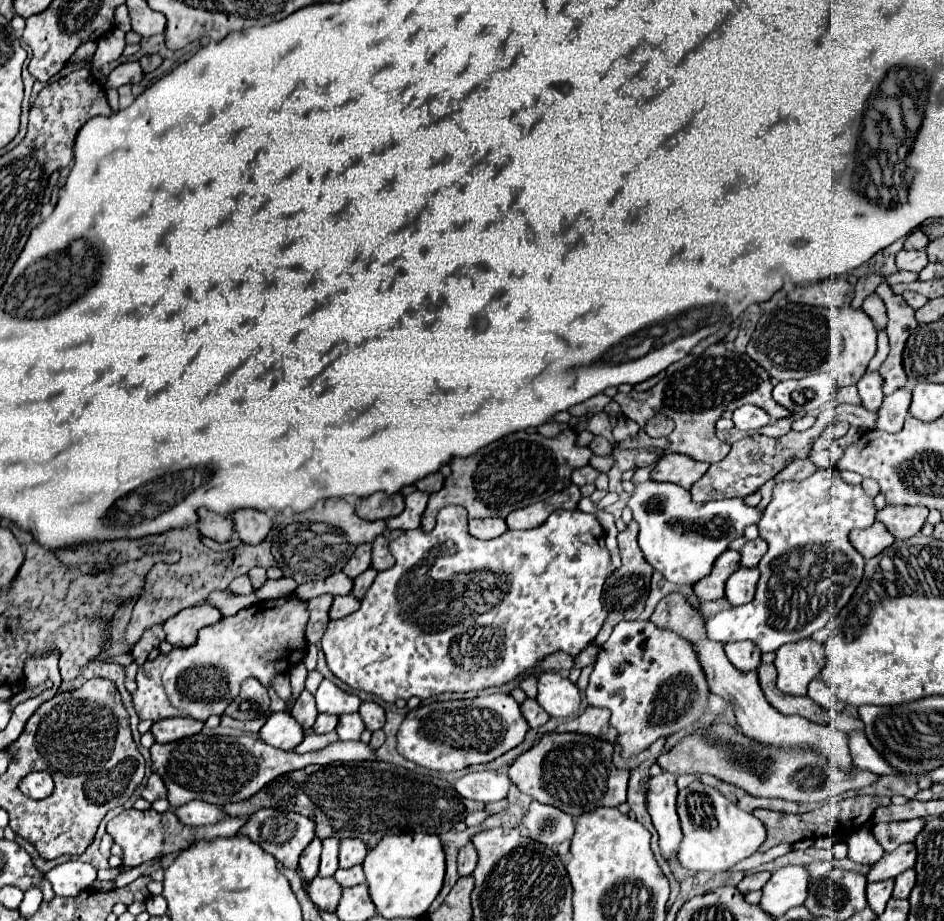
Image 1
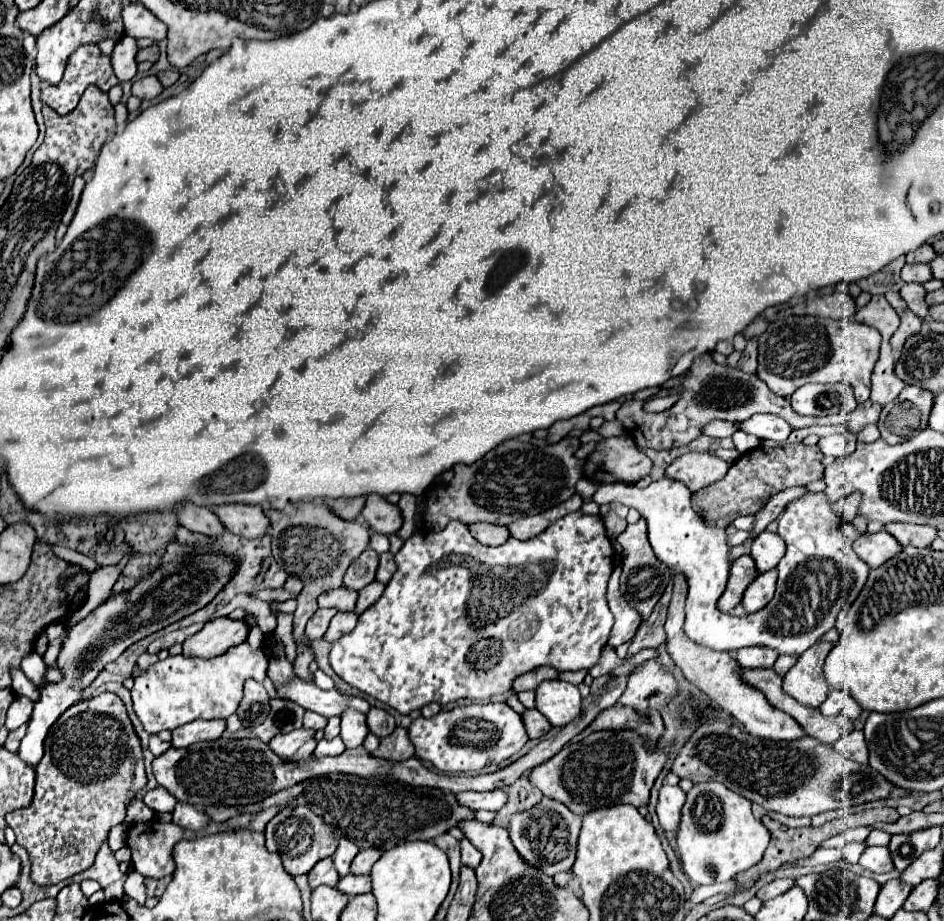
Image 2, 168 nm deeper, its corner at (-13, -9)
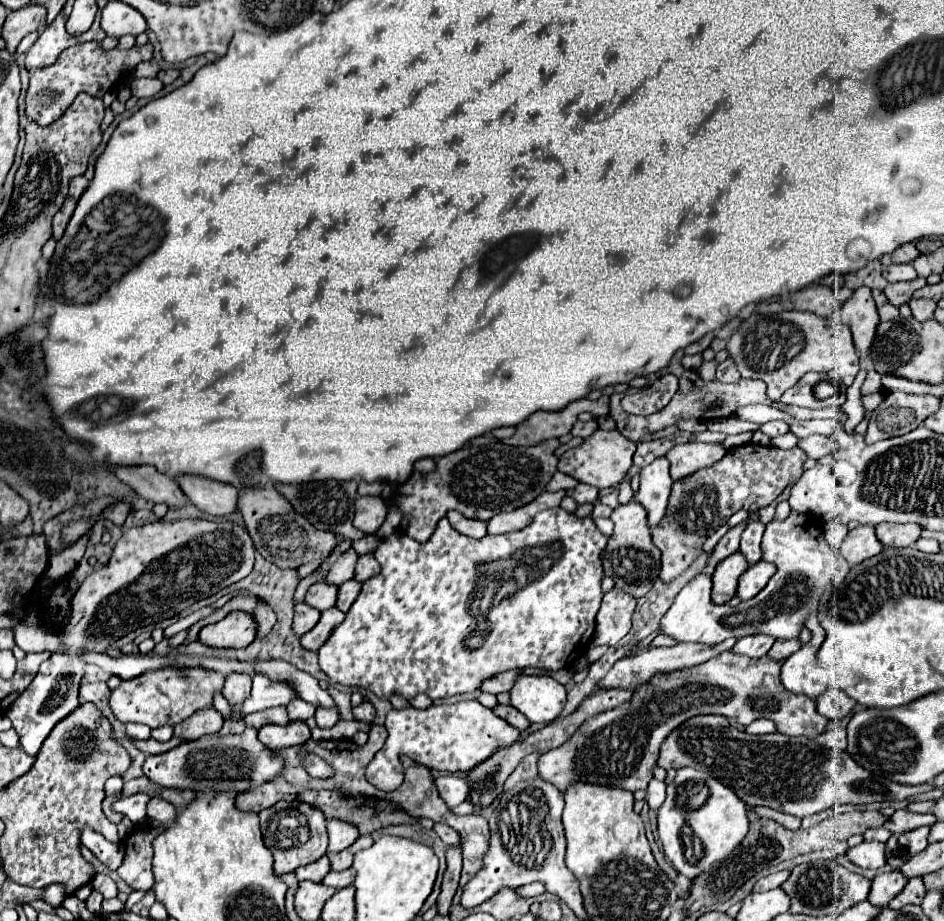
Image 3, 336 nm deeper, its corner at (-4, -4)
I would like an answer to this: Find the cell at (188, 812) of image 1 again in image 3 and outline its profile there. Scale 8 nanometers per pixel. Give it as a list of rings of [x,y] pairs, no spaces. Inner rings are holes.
[[[154,796],[154,798],[150,798],[150,806],[146,808],[146,816],[160,822],[160,824],[168,824],[174,820],[176,808],[170,802],[166,802],[164,798]]]

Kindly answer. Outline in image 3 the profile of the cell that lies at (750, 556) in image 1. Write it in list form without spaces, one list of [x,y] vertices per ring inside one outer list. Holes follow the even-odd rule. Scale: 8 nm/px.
[[[750,522],[740,538],[740,552],[748,560],[748,564],[756,564],[762,560],[762,550],[760,550],[760,540],[764,534],[764,524],[762,522]]]

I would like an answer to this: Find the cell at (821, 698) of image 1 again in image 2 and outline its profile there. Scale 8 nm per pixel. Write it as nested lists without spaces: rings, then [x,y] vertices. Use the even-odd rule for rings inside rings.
[[[829,691],[827,699],[821,703],[821,713],[823,715],[845,715],[851,721],[855,721],[861,715],[861,707],[855,703],[855,699],[851,695],[847,695],[847,691]]]

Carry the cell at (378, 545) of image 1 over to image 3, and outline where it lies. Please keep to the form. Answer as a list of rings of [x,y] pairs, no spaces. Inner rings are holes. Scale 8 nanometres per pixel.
[[[366,554],[366,556],[360,556],[358,562],[356,562],[356,570],[354,570],[354,580],[358,582],[364,582],[372,576],[376,576],[380,572],[380,564],[376,562],[376,558],[372,554]]]

